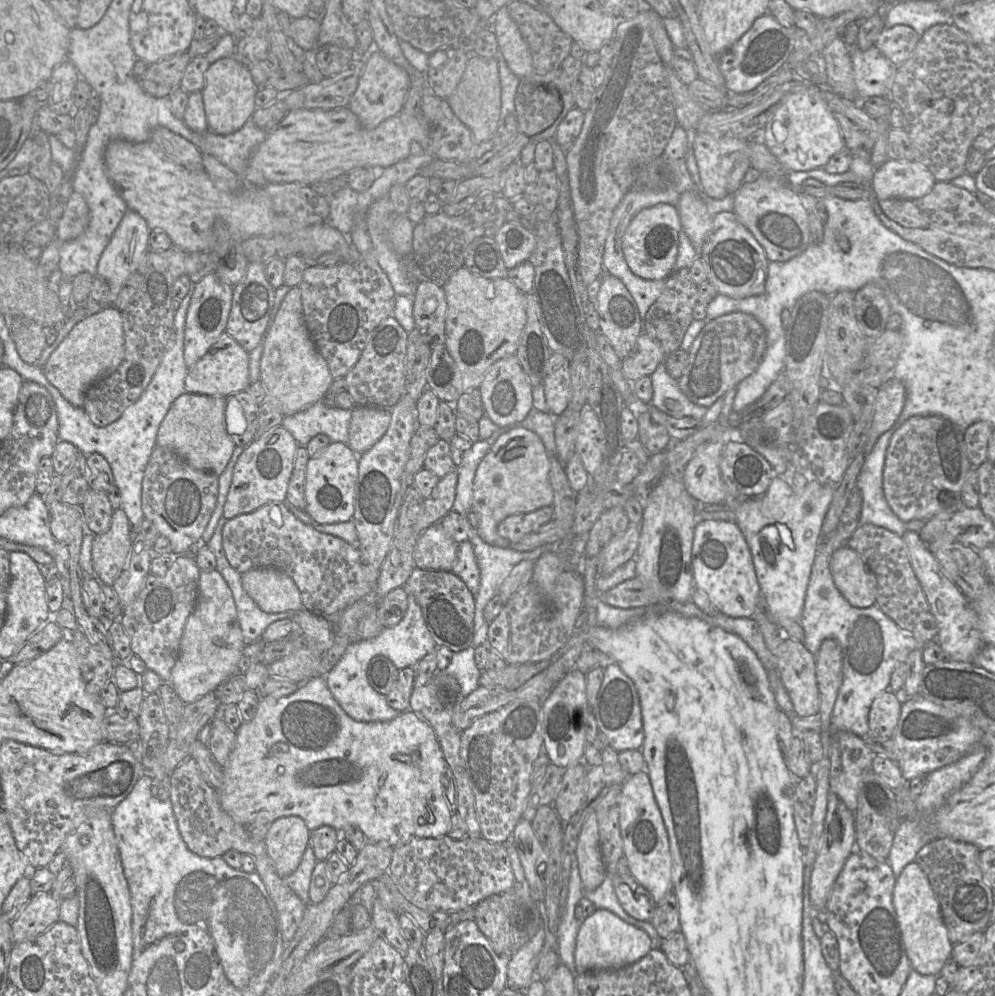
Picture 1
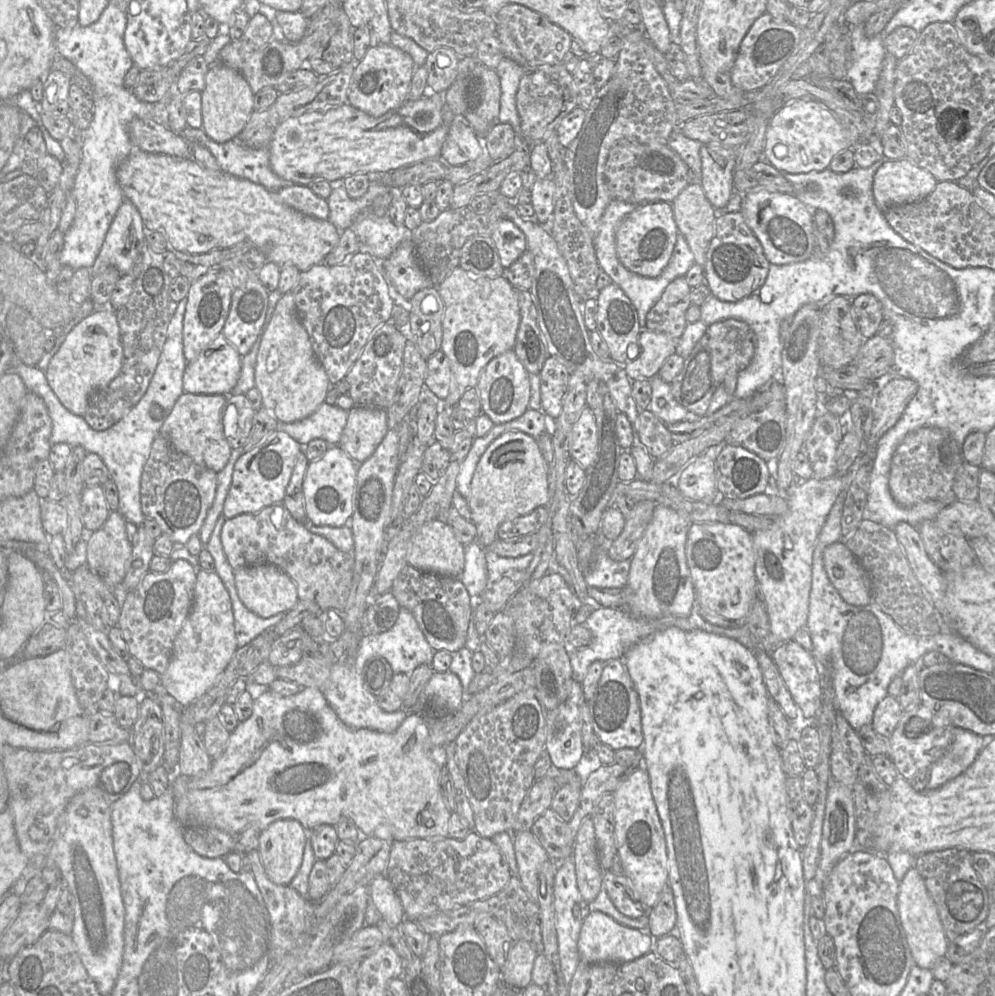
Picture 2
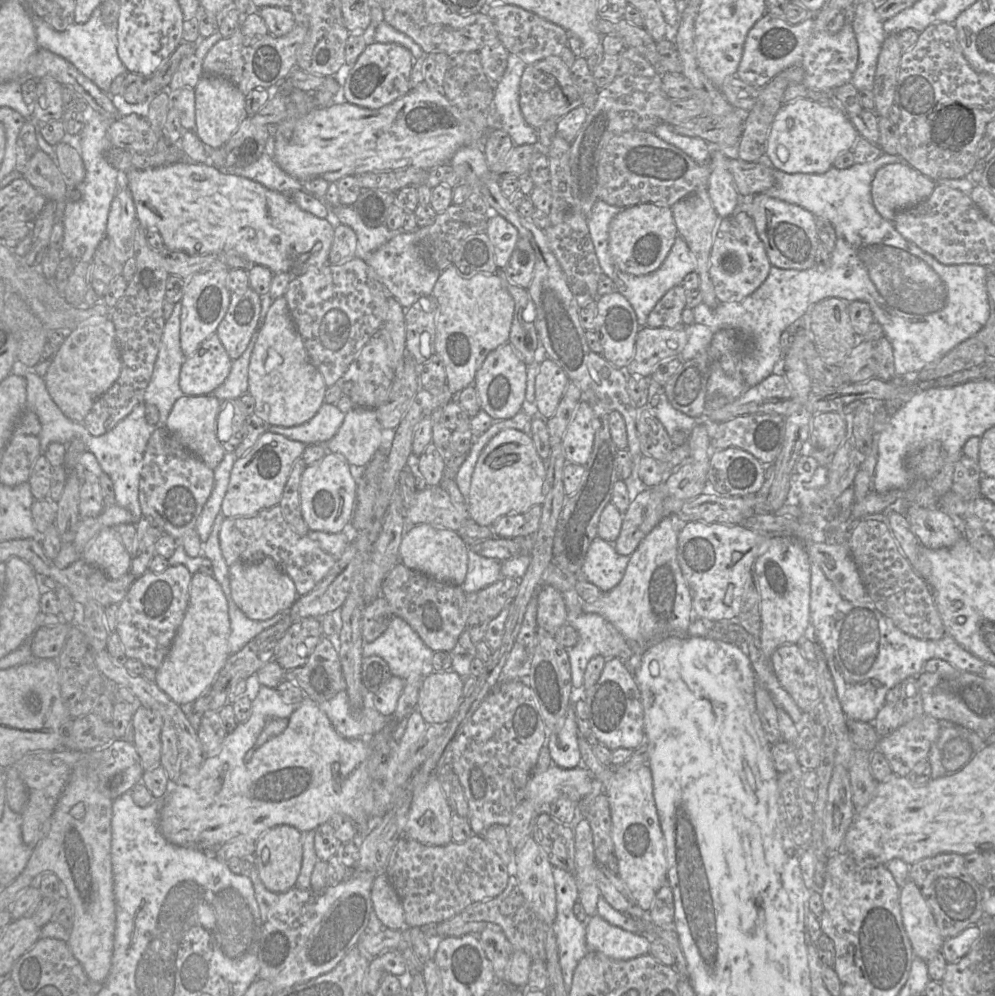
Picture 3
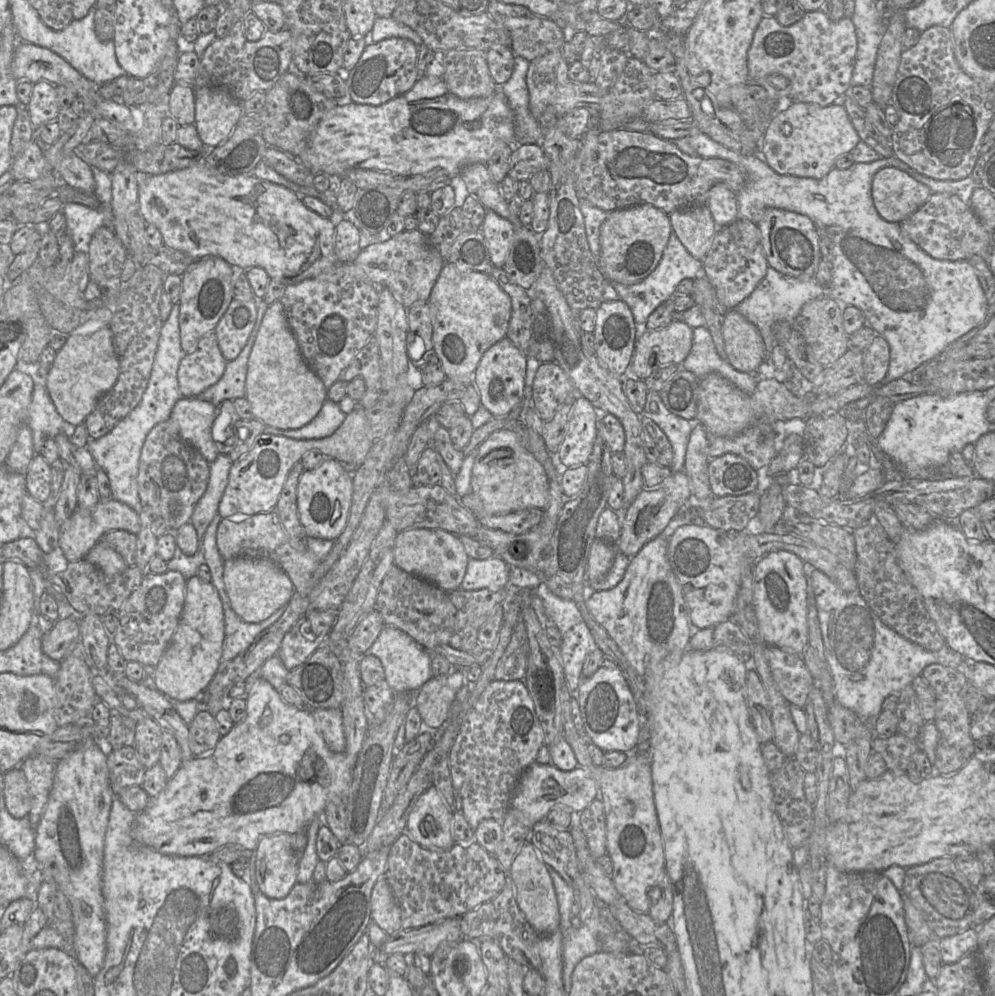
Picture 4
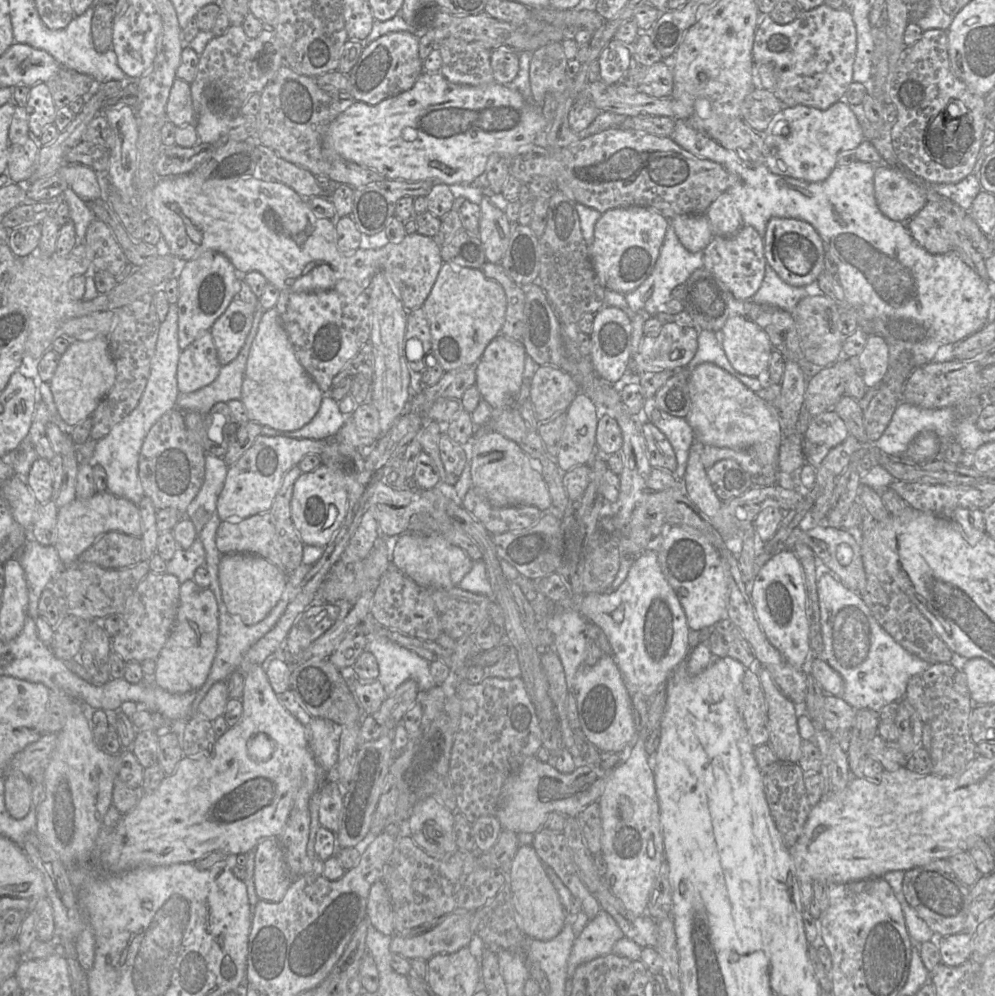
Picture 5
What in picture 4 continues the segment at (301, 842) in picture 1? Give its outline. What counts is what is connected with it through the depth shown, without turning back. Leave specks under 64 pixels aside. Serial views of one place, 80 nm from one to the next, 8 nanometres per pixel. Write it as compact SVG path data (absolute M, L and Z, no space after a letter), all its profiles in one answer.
M284 832L263 836L255 850L256 879L260 891L271 899L285 898L297 883L299 858L292 848L292 835Z

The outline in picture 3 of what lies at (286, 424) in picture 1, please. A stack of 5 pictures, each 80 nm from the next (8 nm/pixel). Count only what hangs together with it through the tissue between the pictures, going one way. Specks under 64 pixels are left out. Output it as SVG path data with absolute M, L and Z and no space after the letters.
M323 403L317 413L307 422L293 426L270 426L268 431L281 434L304 444L317 444L329 441L338 432L345 418L335 404Z

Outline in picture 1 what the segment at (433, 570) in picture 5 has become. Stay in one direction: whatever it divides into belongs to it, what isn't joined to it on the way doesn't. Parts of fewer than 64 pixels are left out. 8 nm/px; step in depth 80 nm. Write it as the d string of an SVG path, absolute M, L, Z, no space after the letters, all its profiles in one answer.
M440 523L429 526L419 537L414 550L415 566L420 569L452 571L458 544Z

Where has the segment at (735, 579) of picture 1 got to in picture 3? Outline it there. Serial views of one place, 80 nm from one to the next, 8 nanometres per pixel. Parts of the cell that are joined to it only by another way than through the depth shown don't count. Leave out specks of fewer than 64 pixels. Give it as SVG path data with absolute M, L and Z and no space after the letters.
M681 524L677 560L691 593L695 618L710 621L737 618L742 597L751 584L754 563L767 550L771 538L738 524Z

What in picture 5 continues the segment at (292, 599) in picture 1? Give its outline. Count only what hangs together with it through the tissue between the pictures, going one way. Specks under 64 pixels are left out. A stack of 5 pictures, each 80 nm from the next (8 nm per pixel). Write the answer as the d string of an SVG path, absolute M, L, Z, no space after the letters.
M250 553L223 555L218 577L228 612L245 625L257 624L271 612L281 598L287 580L287 576L276 565Z

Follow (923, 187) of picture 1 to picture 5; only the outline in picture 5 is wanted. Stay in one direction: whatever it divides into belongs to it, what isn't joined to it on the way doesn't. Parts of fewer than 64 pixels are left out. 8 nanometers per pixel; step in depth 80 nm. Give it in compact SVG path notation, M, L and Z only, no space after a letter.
M879 165L874 175L877 206L887 218L907 222L927 203L925 191L898 168Z

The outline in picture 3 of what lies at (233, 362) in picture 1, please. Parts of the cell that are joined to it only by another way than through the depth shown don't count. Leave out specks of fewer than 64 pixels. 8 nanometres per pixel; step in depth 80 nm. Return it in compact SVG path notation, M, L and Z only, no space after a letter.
M217 334L211 335L192 355L185 358L180 371L181 391L188 396L212 395L213 391L228 377L232 361Z

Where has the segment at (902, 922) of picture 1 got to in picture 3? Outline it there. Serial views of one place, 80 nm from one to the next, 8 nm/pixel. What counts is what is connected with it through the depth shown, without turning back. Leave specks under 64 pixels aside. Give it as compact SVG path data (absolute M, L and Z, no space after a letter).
M910 879L900 889L900 908L913 956L929 960L941 951L945 939L941 936L920 890Z

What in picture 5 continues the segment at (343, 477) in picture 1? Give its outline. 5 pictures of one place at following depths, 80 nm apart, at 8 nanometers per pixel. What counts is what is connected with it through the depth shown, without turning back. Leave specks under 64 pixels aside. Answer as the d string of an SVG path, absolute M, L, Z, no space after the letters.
M321 464L298 477L291 498L291 516L304 545L325 548L342 524L347 512L348 494L345 486L330 468Z

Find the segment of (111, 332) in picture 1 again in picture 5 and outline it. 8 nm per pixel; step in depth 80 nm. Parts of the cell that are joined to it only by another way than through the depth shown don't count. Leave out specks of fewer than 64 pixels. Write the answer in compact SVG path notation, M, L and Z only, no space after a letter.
M97 336L89 341L76 341L60 356L50 387L62 419L75 426L91 417L99 402L115 384L116 367L110 354L108 336Z

